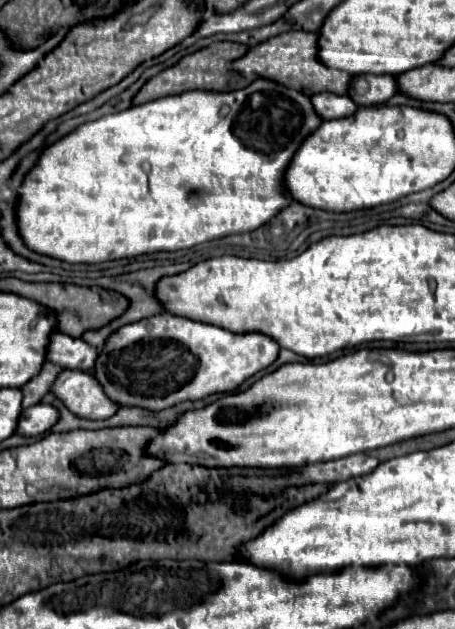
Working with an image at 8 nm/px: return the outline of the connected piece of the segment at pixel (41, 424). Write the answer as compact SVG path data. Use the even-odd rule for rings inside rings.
M33 405L29 409L21 411L21 417L17 421L17 435L21 437L35 437L51 429L51 425L57 421L57 409L51 405Z

